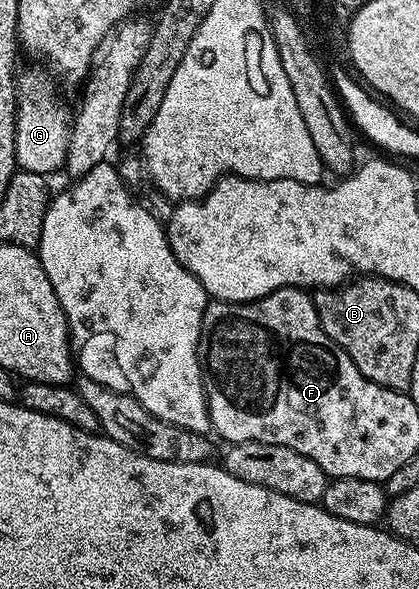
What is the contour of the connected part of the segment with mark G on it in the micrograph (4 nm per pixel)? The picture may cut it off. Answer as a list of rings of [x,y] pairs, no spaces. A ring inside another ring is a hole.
[[[45,70],[42,71],[26,71],[23,75],[21,72],[16,79],[18,88],[16,157],[21,170],[50,177],[53,176],[53,171],[61,172],[65,168],[72,111],[62,104],[62,99],[58,96],[58,87],[53,83],[55,80]]]

